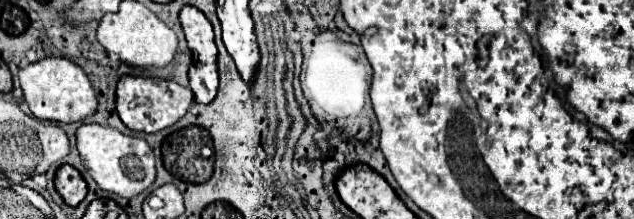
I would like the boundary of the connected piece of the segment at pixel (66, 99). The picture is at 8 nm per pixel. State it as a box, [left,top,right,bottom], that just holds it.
[19,58,99,124]

